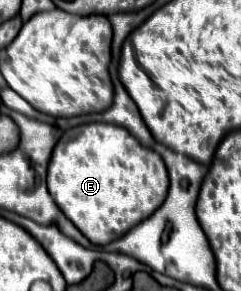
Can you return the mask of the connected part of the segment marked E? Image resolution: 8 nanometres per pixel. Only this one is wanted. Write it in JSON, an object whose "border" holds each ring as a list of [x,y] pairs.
{"border":[[[105,122],[73,126],[53,148],[47,188],[61,212],[93,244],[105,246],[145,220],[165,200],[169,178],[157,152],[145,148],[125,128]]]}

